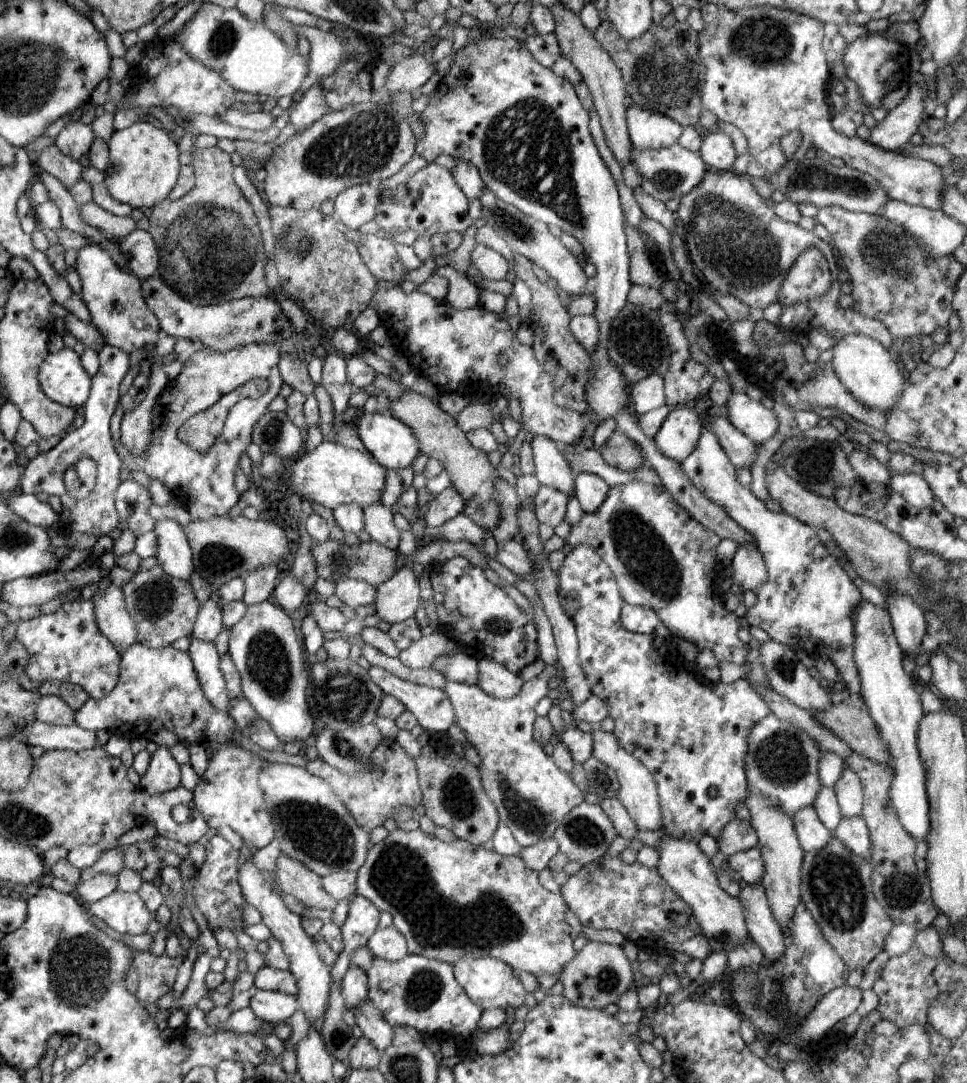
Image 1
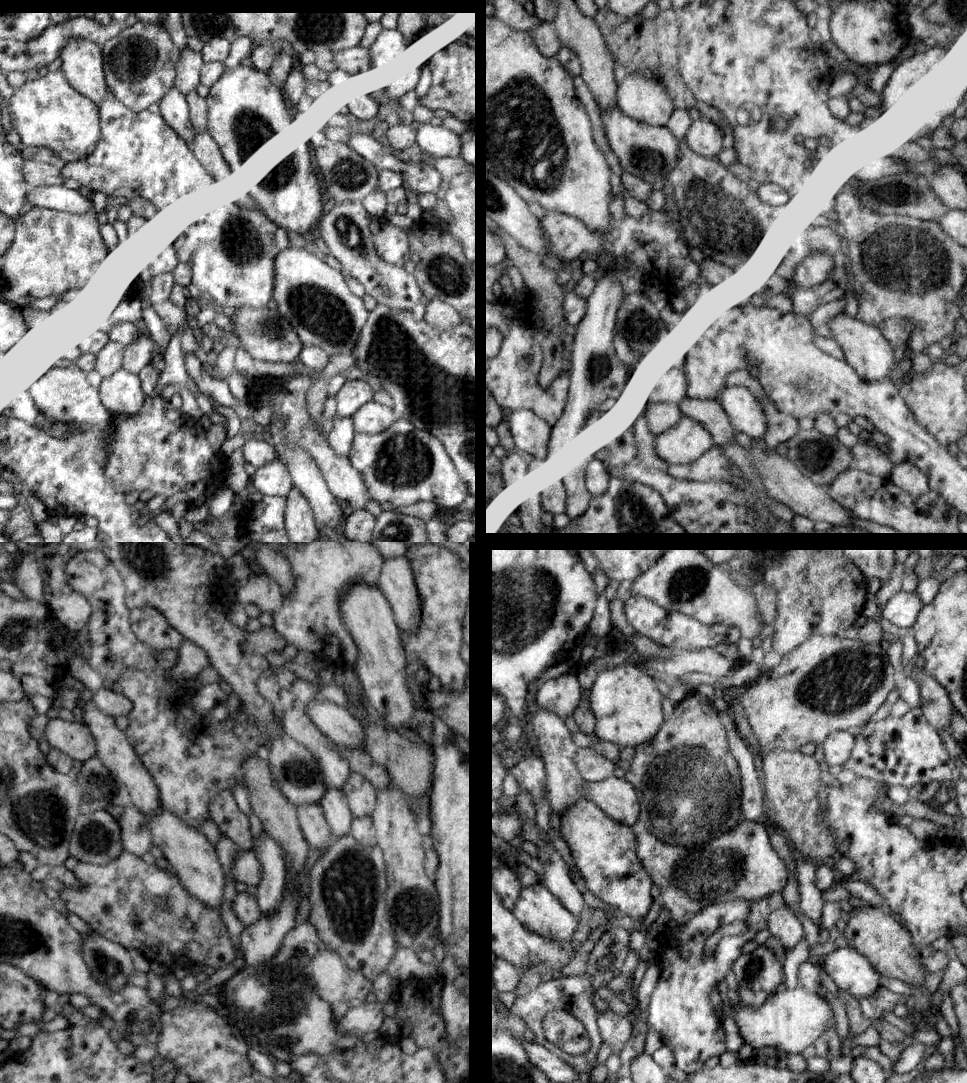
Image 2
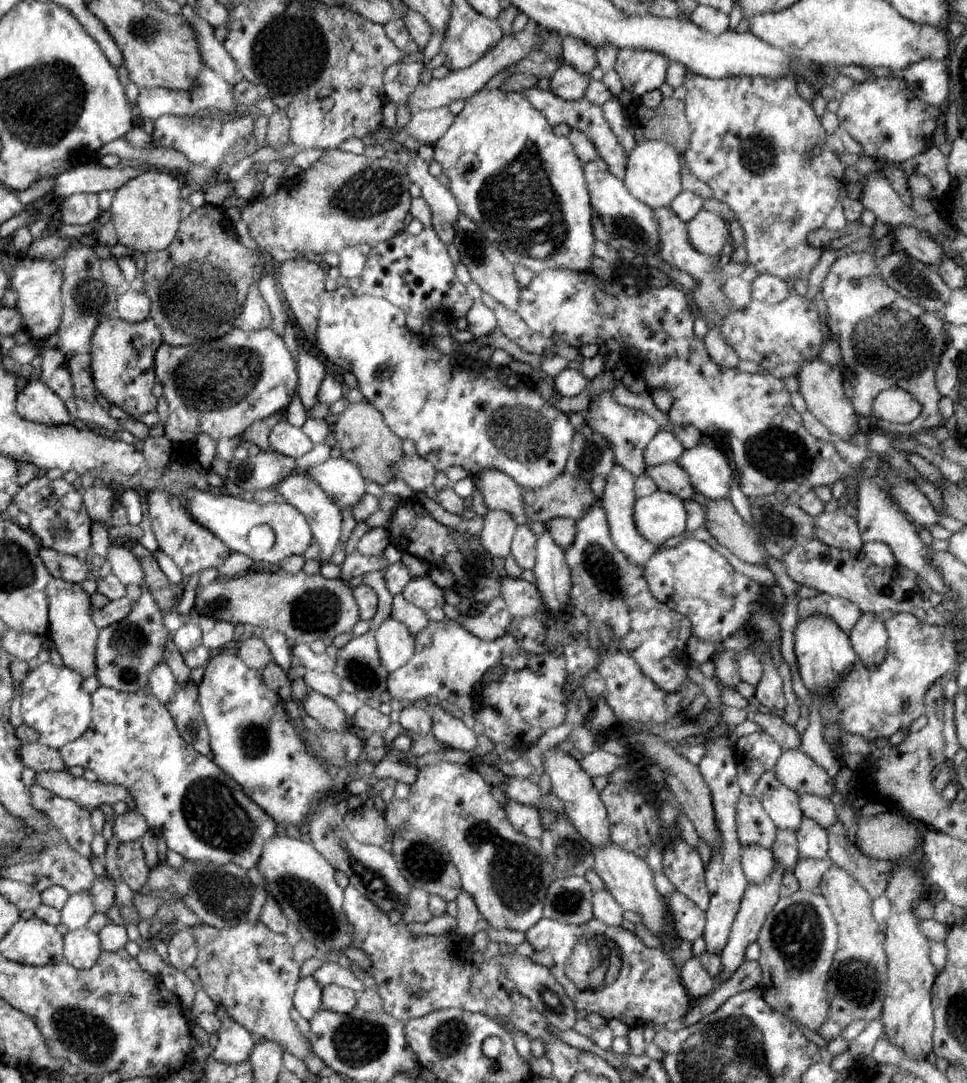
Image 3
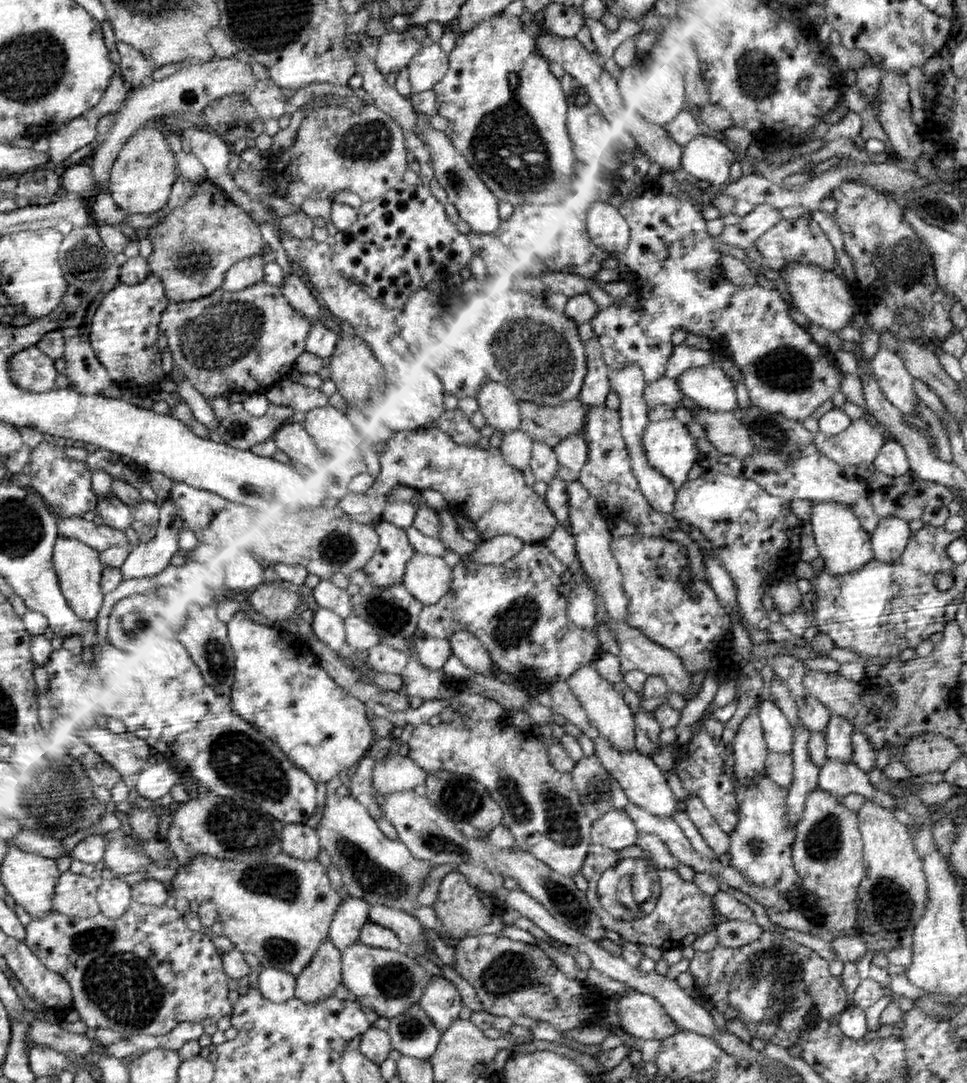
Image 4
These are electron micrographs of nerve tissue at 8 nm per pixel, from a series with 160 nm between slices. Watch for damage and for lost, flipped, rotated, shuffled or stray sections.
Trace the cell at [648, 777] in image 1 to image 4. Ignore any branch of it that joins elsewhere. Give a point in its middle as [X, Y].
[606, 709]

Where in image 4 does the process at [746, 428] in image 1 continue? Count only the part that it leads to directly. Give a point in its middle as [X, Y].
[709, 389]

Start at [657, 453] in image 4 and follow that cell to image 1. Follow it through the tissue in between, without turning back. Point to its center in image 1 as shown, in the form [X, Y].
[681, 432]

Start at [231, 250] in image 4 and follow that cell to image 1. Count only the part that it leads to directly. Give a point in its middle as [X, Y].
[212, 250]

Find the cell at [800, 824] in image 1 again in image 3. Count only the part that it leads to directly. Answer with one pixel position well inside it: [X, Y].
[757, 863]

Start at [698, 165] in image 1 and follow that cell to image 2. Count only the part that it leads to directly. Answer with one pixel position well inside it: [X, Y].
[650, 153]

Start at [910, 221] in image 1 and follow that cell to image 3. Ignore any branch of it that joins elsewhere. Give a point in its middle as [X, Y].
[963, 305]

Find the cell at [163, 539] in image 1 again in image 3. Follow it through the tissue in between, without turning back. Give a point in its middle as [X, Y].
[125, 565]

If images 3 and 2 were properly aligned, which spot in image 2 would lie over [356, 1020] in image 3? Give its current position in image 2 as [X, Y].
[386, 438]

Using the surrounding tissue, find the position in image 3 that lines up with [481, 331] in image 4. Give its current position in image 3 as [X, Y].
[471, 398]

